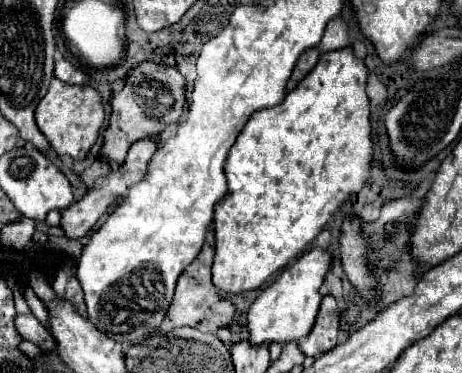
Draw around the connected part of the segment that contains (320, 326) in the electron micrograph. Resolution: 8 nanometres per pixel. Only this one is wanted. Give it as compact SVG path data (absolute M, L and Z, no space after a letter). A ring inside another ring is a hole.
M333 295L323 297L321 309L319 309L319 315L317 315L317 321L315 321L311 333L297 341L299 349L307 357L319 357L321 353L327 353L329 349L333 349L337 345L339 315L341 315L341 309L339 309L335 297Z

